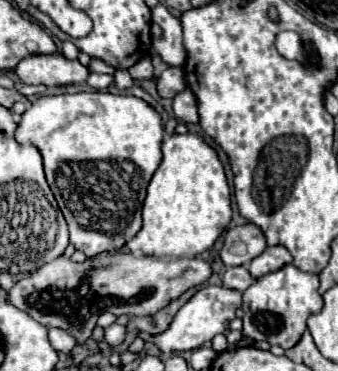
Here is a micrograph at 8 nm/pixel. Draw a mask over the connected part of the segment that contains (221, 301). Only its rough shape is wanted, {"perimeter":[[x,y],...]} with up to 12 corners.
{"perimeter":[[202,287],[166,331],[139,331],[162,353],[194,351],[224,333],[242,293]]}

